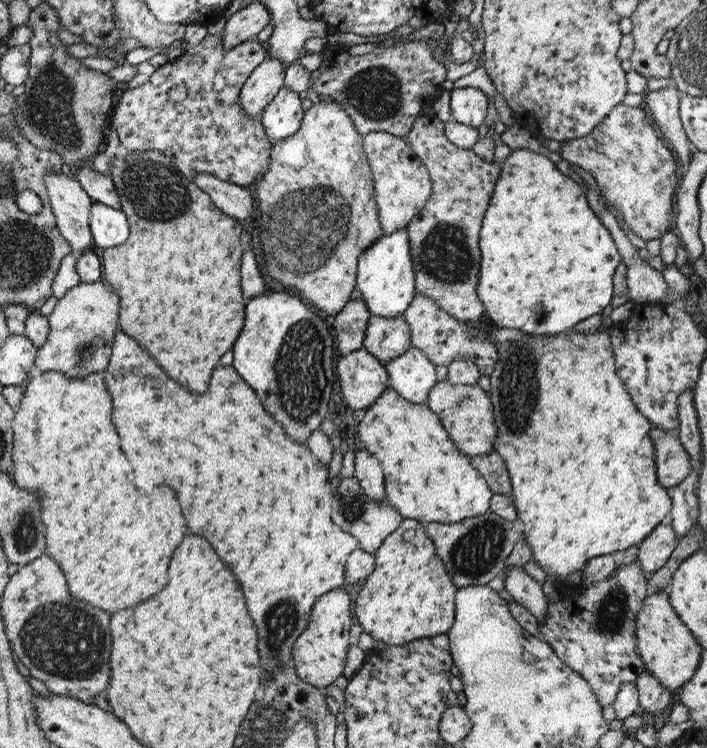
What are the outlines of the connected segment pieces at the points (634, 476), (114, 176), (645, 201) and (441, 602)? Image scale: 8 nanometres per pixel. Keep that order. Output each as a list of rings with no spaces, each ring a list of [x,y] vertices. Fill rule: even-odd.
[[[608,330],[604,332],[581,335],[571,331],[557,336],[535,336],[526,333],[523,339],[497,344],[497,360],[489,376],[490,389],[488,396],[492,404],[493,418],[497,428],[492,451],[497,453],[506,467],[511,480],[511,500],[517,512],[515,523],[531,550],[531,560],[541,566],[547,578],[553,582],[569,578],[572,583],[583,570],[585,562],[595,556],[610,555],[611,552],[625,550],[639,544],[659,523],[666,521],[671,502],[669,495],[656,479],[654,466],[653,442],[649,438],[652,423],[635,408],[633,400],[625,391],[625,386],[615,372],[615,361],[608,342]]]
[[[133,150],[109,167],[109,177],[119,195],[128,222],[125,242],[101,252],[102,278],[119,296],[118,331],[131,336],[177,384],[191,394],[203,394],[211,370],[231,350],[243,324],[243,298],[239,290],[241,224],[227,216],[183,175],[159,150]]]
[[[624,104],[615,105],[589,134],[581,138],[563,140],[559,142],[560,153],[558,159],[577,164],[591,174],[597,184],[600,194],[608,204],[612,205],[623,222],[635,236],[644,241],[658,239],[667,230],[671,229],[673,213],[671,212],[671,194],[675,189],[675,159],[671,150],[663,146],[657,137],[655,128],[651,125],[643,106],[631,107]]]
[[[402,519],[372,555],[375,562],[373,570],[367,575],[353,604],[355,620],[362,632],[368,633],[375,641],[381,640],[393,646],[405,646],[417,638],[446,634],[454,621],[454,596],[457,588],[449,578],[441,558],[437,556],[433,542],[425,534],[424,525],[417,520]]]

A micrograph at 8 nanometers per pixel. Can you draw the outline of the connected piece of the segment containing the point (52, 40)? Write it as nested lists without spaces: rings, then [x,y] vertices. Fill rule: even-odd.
[[[43,1],[31,9],[27,21],[27,28],[31,28],[29,69],[27,78],[23,81],[24,92],[15,97],[15,106],[10,113],[13,119],[12,133],[20,135],[35,148],[51,150],[59,154],[62,164],[72,170],[73,167],[89,163],[94,156],[102,152],[105,144],[106,132],[109,128],[108,119],[111,113],[111,91],[114,84],[105,73],[91,70],[81,64],[81,59],[69,56],[65,49],[67,45],[57,38],[57,29],[62,28],[57,12]]]

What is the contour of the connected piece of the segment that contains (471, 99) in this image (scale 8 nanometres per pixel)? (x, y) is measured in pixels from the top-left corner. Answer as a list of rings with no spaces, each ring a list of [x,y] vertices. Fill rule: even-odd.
[[[452,88],[449,106],[453,121],[477,128],[485,118],[487,99],[485,94],[477,88]]]

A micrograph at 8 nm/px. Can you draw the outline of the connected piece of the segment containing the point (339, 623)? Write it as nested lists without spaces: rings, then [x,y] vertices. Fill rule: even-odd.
[[[347,587],[335,588],[321,595],[311,607],[306,627],[299,633],[291,647],[291,662],[297,677],[320,690],[331,684],[343,672],[346,652],[350,646],[349,628],[354,624],[349,604],[351,600],[347,595]]]

